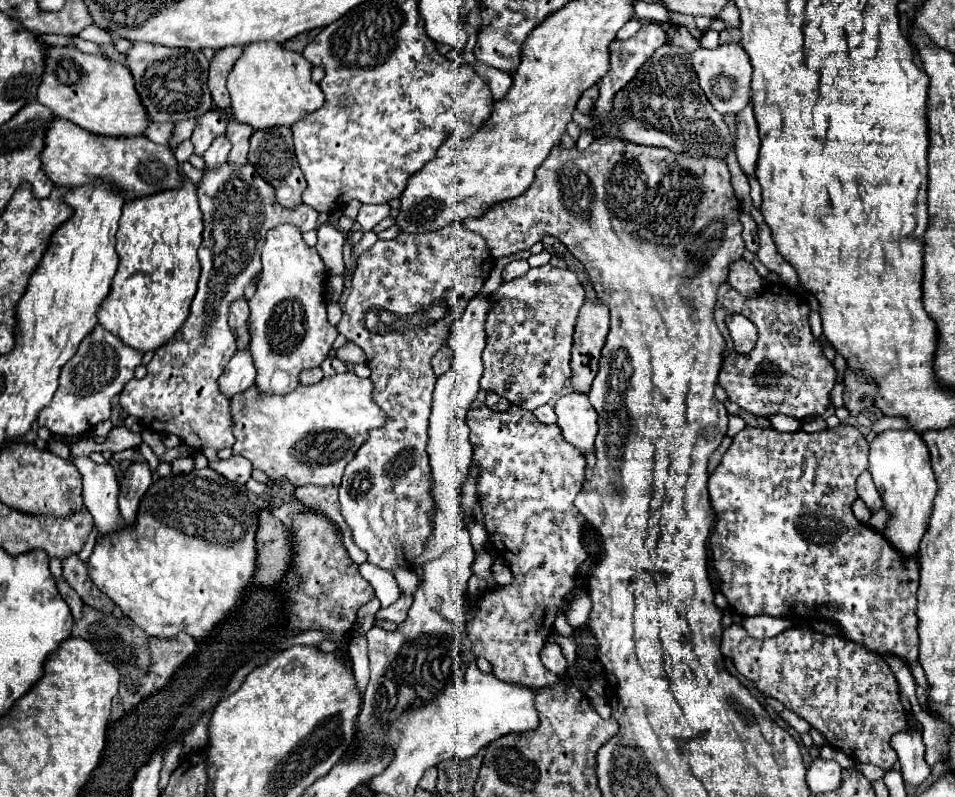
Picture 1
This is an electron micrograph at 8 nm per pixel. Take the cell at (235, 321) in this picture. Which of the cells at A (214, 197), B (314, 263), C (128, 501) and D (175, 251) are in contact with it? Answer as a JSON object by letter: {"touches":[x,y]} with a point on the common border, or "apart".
{"A":{"touches":[228,323]},"B":{"touches":[247,323]},"C":"apart","D":"apart"}

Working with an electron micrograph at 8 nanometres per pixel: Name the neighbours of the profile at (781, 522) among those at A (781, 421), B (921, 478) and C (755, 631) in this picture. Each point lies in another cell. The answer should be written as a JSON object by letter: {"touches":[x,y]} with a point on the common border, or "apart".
{"A":{"touches":[784,431]},"B":{"touches":[896,548]},"C":{"touches":[769,615]}}

